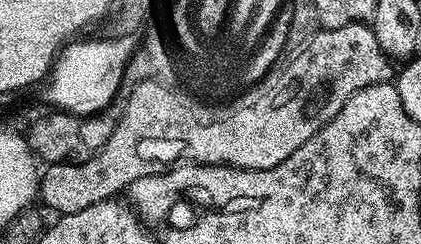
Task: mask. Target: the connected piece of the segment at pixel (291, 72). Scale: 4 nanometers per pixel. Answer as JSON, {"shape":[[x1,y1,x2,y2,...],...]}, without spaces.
{"shape":[[354,21,340,29,320,28,318,32,308,39,307,46,296,57,287,57,282,64,268,70,263,78,247,87,251,89,243,94,240,92,219,107,207,107,200,103,198,96,178,93,162,80,141,82,130,90,127,108,105,147,98,149,87,161,47,165,42,170,38,200,43,200,55,215,62,215,85,211,85,207,118,198,137,179,152,177,160,167,171,167,176,163,232,165,238,169,277,167,277,163,289,159,305,139,313,139,313,135,317,135,317,131,321,131,321,127,325,127,325,123,329,123,357,91,382,81,390,82,393,77,392,58,377,41,370,24]]}

